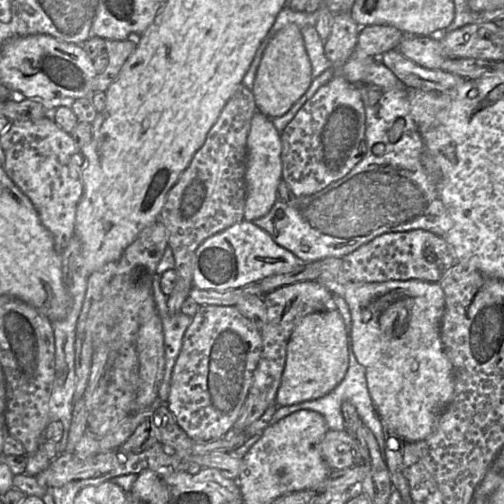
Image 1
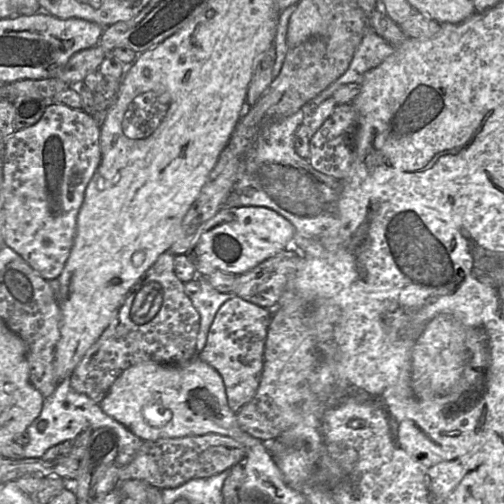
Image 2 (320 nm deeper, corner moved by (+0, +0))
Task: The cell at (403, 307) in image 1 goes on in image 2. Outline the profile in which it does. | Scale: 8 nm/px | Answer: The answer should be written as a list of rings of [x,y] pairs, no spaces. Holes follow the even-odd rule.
[[[223,207],[204,225],[189,257],[196,267],[197,275],[209,276],[216,271],[241,275],[288,248],[294,237],[292,223],[270,208]]]

